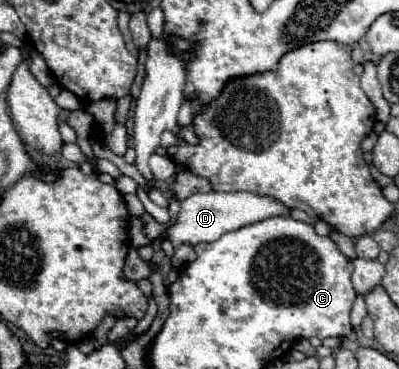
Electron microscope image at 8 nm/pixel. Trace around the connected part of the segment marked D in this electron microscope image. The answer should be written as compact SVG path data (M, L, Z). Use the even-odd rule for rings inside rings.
M210 191L210 193L194 193L188 199L182 201L178 221L174 227L168 229L168 239L174 243L174 247L186 243L186 245L198 245L202 241L216 241L222 235L236 231L240 227L246 227L250 223L276 217L276 215L288 215L290 209L278 203L276 199L270 197L260 197L256 193L248 191L236 191L236 193L220 193L220 191Z

